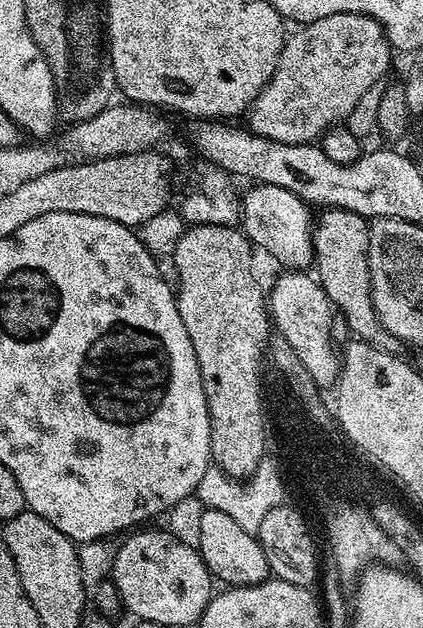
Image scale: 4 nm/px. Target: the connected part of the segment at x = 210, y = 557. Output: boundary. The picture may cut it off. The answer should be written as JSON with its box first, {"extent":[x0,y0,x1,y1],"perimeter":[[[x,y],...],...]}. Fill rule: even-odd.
{"extent":[194,509,270,587],"perimeter":[[[217,509],[201,510],[200,520],[196,523],[196,539],[194,546],[199,551],[206,569],[221,584],[228,587],[249,587],[264,583],[270,578],[266,553],[262,549],[259,538],[245,531],[233,517]]]}

